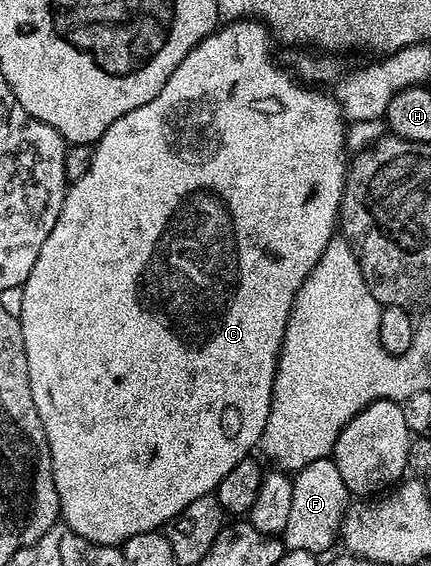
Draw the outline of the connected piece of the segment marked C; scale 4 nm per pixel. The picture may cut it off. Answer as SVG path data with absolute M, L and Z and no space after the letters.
M255 18L227 22L215 29L208 37L204 37L204 41L197 43L192 53L188 53L188 57L184 57L184 61L176 65L176 73L168 77L164 89L160 89L160 93L156 93L156 97L152 97L148 105L140 105L140 109L132 109L124 113L124 117L112 121L112 125L98 138L93 148L94 156L91 159L91 165L88 166L88 171L69 184L66 200L60 209L60 217L52 233L48 233L48 241L44 241L40 249L40 257L36 257L36 265L32 265L32 273L28 273L26 282L22 284L23 305L18 315L18 323L22 326L24 353L28 357L28 381L32 389L32 401L36 401L36 413L42 422L42 431L46 435L46 444L50 450L50 464L52 477L56 483L60 519L65 526L80 533L80 537L93 543L117 547L125 543L128 537L136 537L136 533L148 533L165 528L166 524L173 521L185 507L192 505L196 497L204 497L217 492L220 481L224 481L225 475L240 460L247 458L253 452L250 451L253 447L255 450L261 444L264 425L268 421L268 413L272 405L272 389L278 372L278 354L282 348L284 329L292 313L294 298L304 285L308 273L316 265L316 261L320 261L320 257L326 252L326 246L329 245L331 239L335 238L336 228L340 223L342 194L346 188L348 123L333 94L326 92L325 95L325 90L303 85L286 67L278 63L274 64L274 59L270 56L270 43L272 44L272 36L269 30Z

